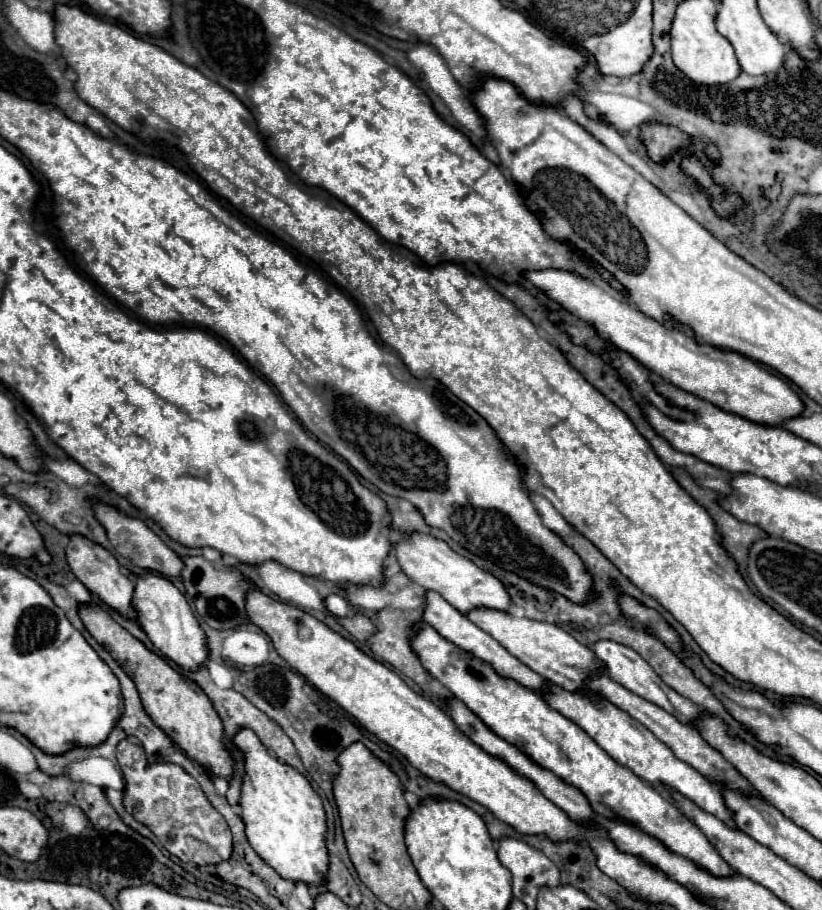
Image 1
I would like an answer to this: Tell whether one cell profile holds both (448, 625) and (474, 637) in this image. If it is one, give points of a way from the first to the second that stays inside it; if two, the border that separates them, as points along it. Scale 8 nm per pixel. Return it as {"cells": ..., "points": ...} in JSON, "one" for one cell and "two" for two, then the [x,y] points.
{"cells":"one","points":[[454,628],[465,631]]}

